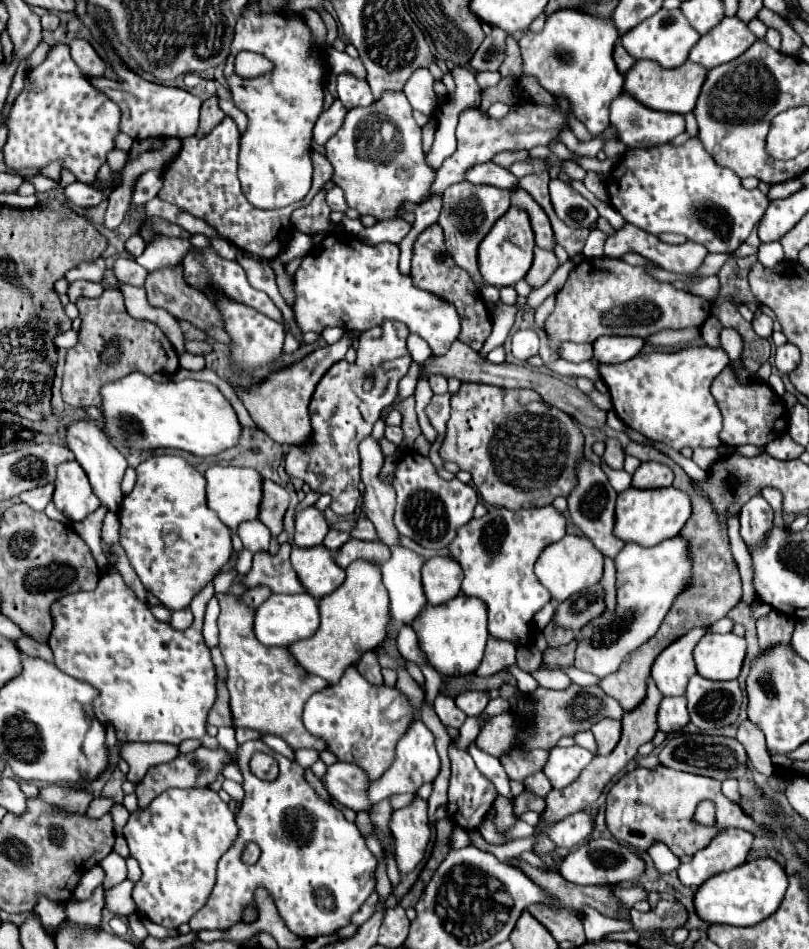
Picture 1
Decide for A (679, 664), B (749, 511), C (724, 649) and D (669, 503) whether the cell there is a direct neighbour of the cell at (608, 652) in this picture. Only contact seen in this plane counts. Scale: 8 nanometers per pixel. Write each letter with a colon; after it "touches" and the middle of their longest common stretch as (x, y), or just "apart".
A: apart
B: apart
C: apart
D: touches (651, 546)

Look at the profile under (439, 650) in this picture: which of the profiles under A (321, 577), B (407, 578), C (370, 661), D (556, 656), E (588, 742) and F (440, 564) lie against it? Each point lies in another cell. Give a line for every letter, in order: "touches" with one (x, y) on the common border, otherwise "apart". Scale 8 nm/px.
A: apart
B: touches (417, 614)
C: apart
D: apart
E: apart
F: touches (442, 602)

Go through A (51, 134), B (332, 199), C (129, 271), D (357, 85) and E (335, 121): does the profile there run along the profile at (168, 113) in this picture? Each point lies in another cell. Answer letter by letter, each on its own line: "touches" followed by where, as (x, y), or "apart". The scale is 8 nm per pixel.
A: touches (111, 99)
B: apart
C: apart
D: apart
E: apart

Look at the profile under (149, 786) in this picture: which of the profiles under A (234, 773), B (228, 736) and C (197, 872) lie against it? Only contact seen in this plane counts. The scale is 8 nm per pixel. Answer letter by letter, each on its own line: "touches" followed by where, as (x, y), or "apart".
A: touches (225, 764)
B: touches (226, 750)
C: touches (174, 787)

